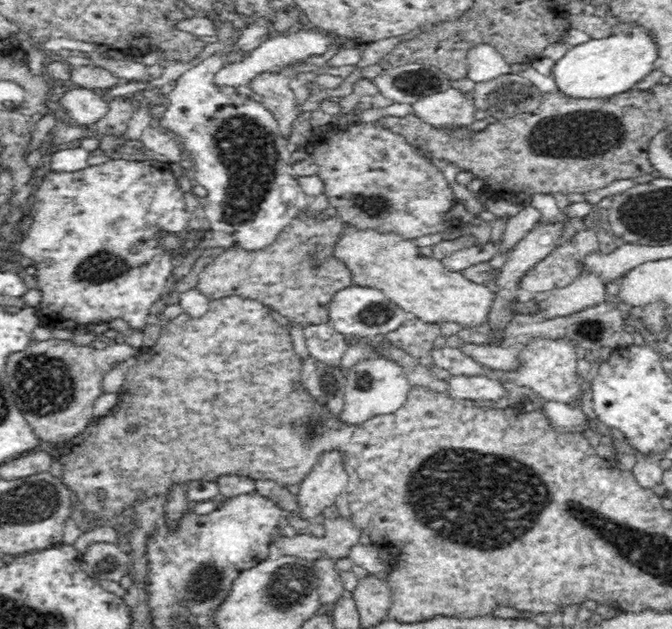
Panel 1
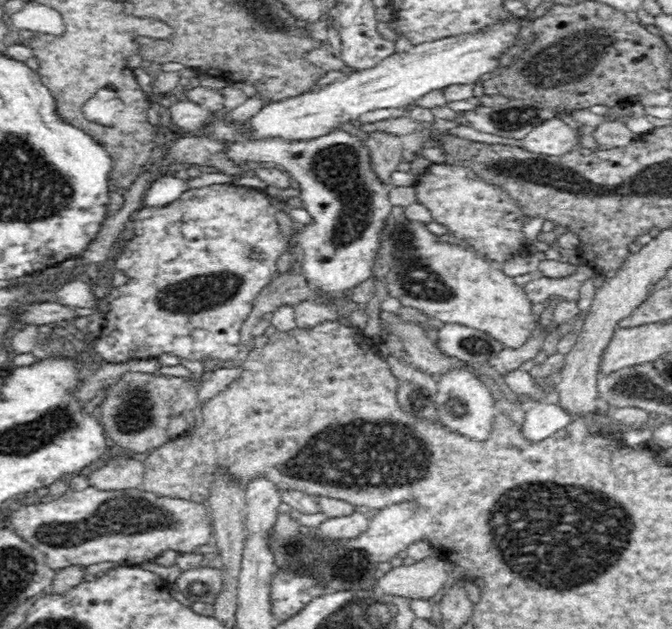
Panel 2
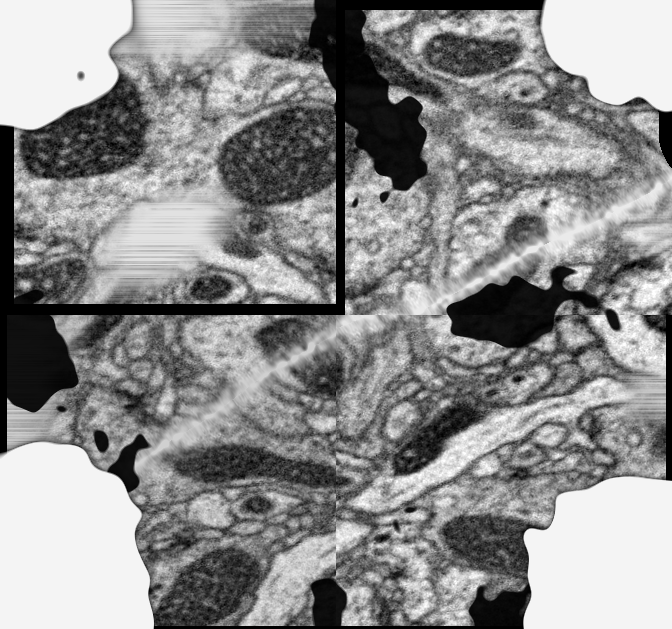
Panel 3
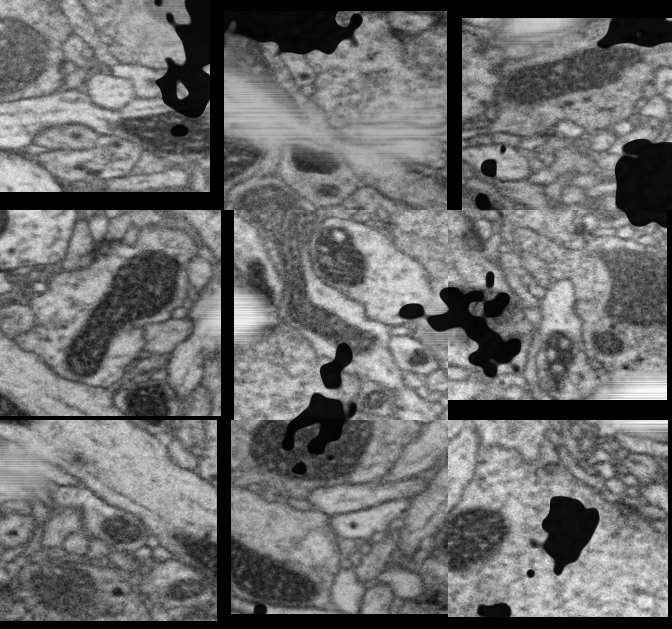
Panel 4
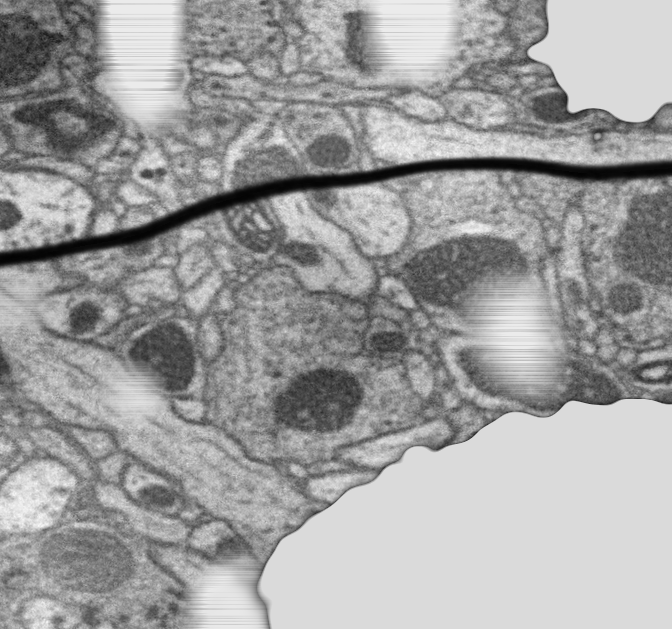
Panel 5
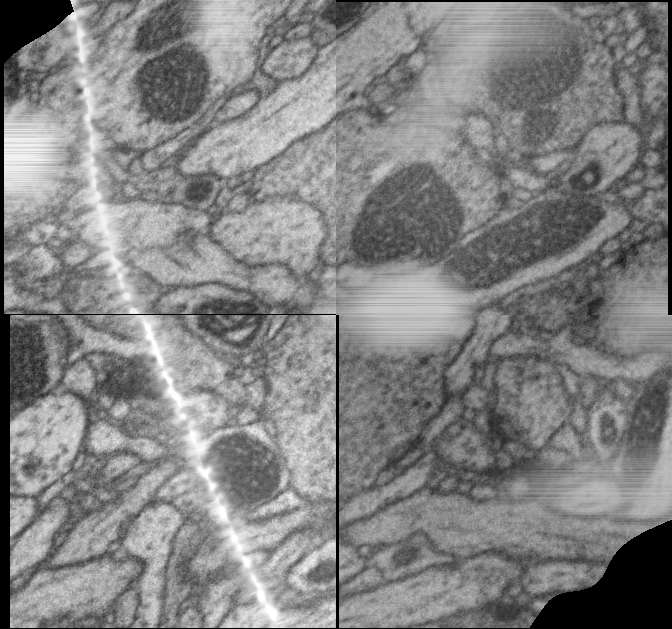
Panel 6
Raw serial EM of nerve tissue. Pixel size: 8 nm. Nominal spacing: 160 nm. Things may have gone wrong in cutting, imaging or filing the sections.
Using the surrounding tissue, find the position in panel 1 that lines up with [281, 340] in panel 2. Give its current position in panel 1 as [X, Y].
[186, 316]

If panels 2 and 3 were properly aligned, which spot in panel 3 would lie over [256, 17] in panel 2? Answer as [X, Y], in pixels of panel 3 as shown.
[507, 542]

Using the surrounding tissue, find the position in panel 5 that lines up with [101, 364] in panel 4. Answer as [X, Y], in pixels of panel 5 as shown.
[113, 315]

